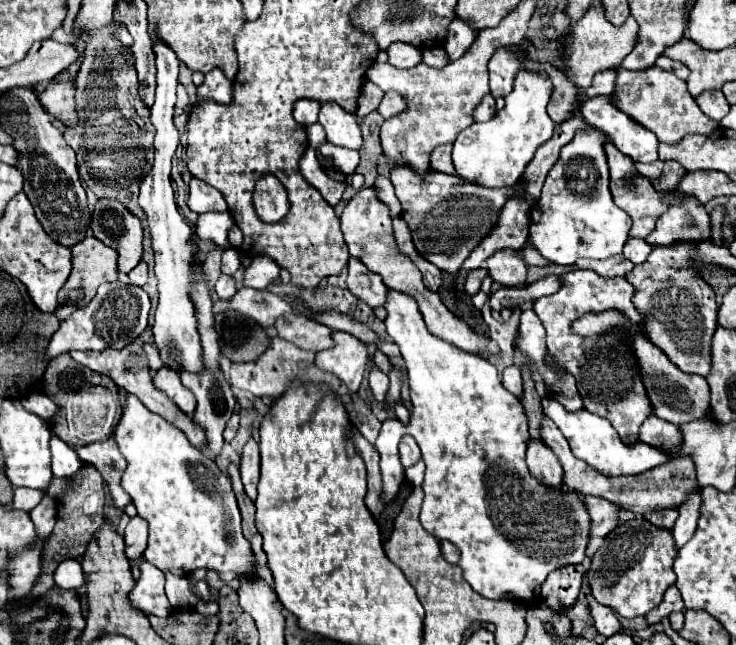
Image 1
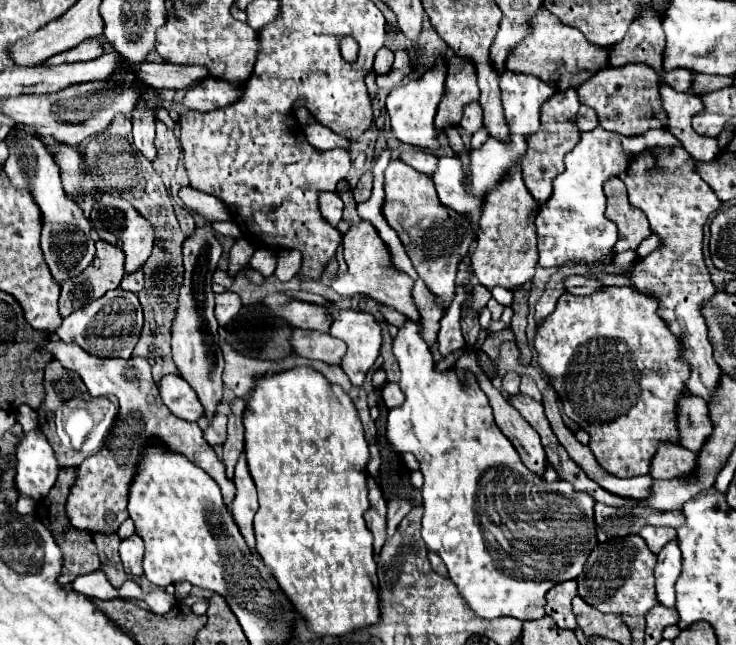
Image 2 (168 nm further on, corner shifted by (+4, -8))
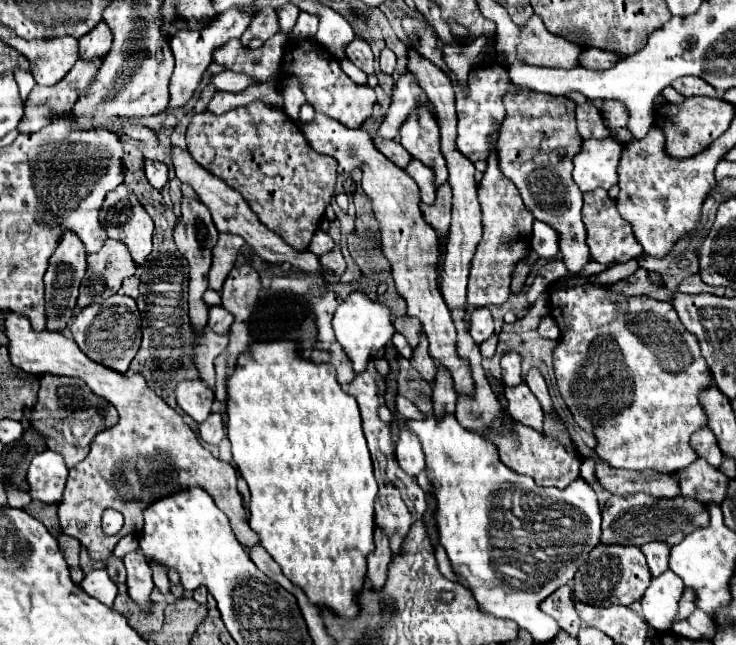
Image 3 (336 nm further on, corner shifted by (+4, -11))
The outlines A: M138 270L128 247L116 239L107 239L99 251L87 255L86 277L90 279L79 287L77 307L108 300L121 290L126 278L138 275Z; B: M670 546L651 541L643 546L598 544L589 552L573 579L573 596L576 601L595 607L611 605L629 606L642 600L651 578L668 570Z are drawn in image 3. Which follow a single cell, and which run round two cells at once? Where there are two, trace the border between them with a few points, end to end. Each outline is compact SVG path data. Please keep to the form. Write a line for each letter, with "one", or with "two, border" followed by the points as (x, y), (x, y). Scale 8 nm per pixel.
A: one
B: two, border (639, 548), (645, 557), (651, 577)

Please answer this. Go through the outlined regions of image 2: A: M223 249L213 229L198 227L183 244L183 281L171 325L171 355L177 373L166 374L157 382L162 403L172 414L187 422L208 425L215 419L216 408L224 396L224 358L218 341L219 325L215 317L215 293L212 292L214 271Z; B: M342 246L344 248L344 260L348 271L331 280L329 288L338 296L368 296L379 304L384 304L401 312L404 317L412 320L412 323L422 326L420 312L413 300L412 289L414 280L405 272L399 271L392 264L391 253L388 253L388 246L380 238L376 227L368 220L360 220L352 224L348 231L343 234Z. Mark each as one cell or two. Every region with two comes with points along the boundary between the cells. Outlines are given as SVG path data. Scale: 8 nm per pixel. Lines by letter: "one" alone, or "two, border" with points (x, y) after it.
A: two, border (177, 372), (195, 393), (196, 399), (203, 409), (201, 420)
B: one

